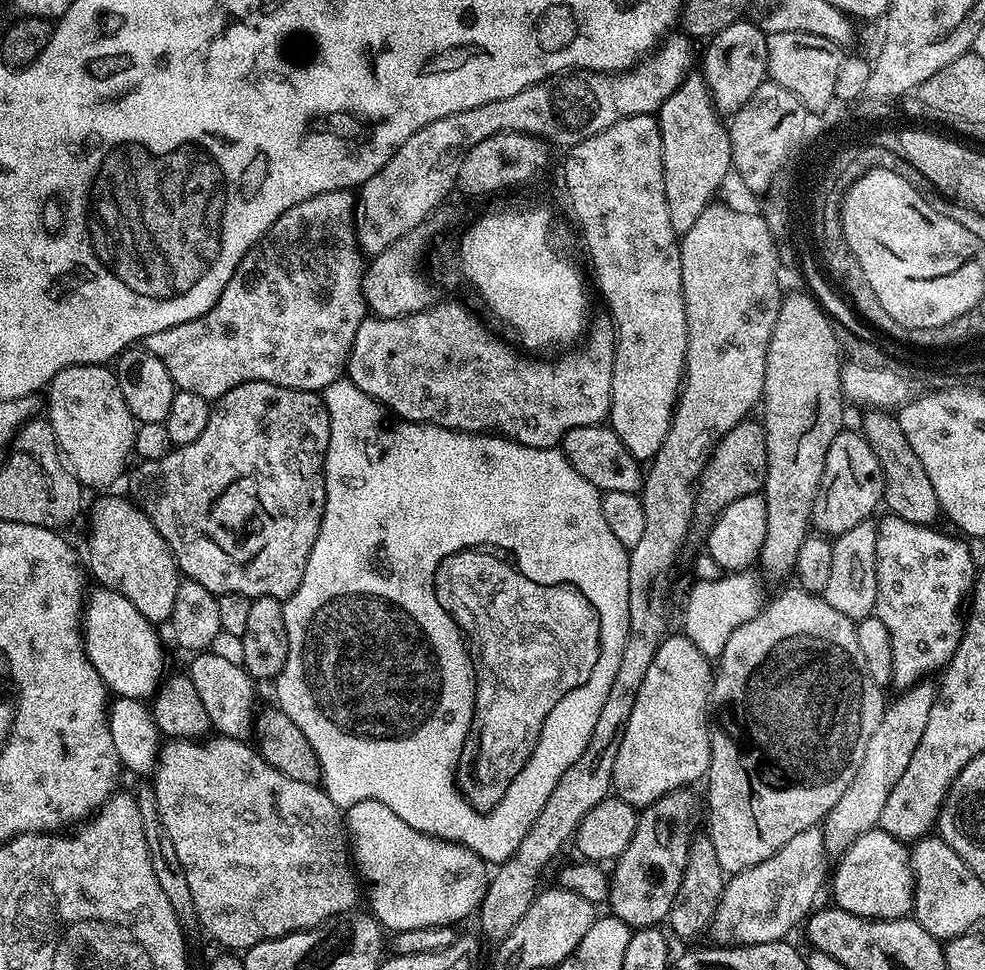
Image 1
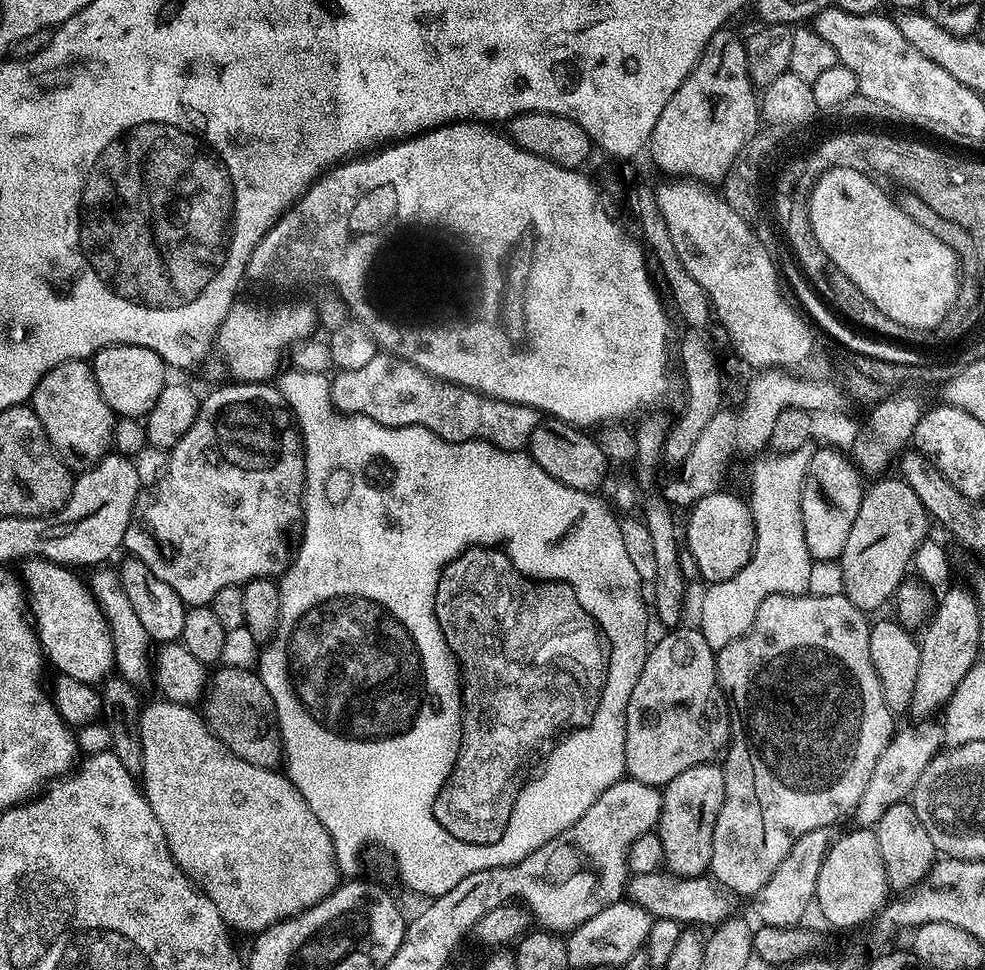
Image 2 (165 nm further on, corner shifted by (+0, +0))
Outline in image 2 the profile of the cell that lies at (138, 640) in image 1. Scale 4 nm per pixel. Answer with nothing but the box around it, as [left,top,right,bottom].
[22,558,115,685]

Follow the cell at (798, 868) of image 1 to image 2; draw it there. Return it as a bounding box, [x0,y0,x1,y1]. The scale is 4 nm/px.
[854,728,942,826]

